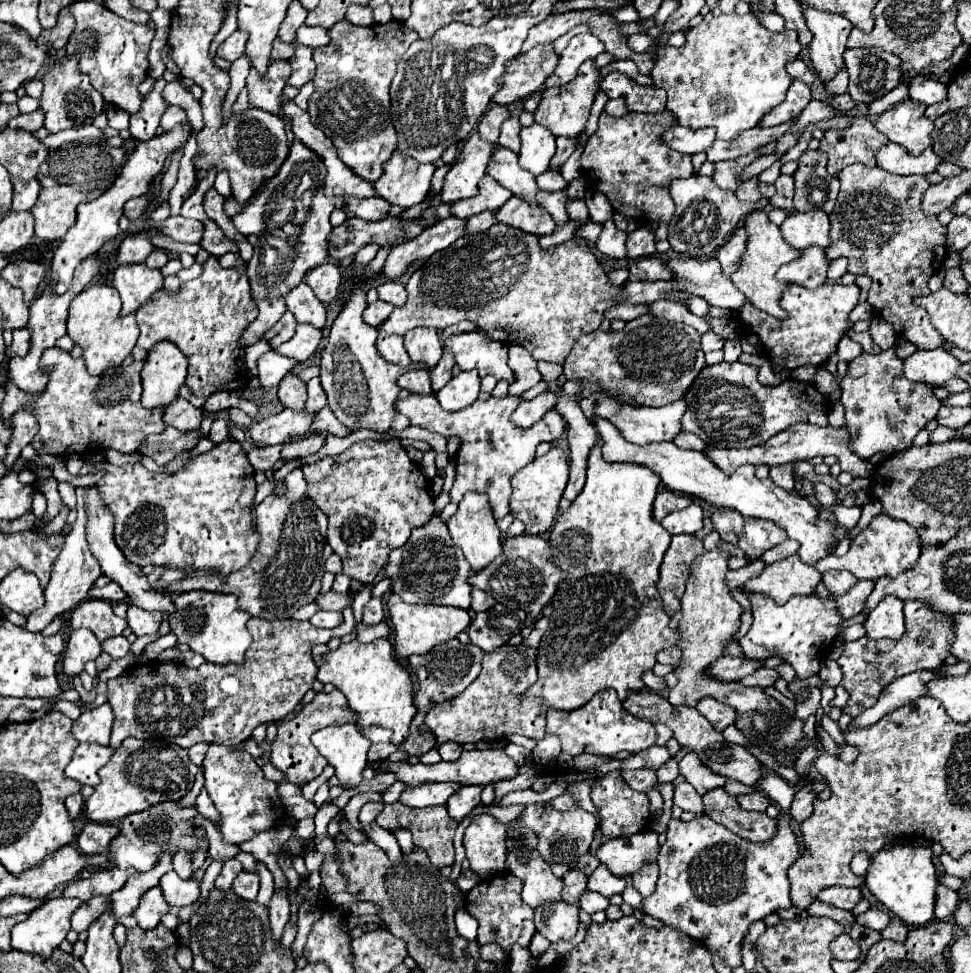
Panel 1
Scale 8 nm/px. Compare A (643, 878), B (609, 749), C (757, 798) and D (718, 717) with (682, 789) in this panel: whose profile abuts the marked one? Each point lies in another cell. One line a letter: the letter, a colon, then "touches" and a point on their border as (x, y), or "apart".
A: apart
B: apart
C: apart
D: apart

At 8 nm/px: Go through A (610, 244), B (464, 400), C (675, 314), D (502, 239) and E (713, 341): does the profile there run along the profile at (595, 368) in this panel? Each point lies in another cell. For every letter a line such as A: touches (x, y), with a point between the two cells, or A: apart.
A: apart
B: apart
C: touches (677, 322)
D: touches (576, 341)
E: touches (700, 344)

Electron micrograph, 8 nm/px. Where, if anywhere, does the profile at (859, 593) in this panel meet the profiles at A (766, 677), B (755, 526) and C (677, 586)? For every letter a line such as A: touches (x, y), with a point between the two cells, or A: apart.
A: apart
B: apart
C: apart

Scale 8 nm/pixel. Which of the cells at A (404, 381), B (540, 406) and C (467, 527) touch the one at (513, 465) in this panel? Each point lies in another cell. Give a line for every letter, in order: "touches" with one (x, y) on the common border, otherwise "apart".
A: touches (421, 395)
B: touches (529, 426)
C: touches (486, 496)

